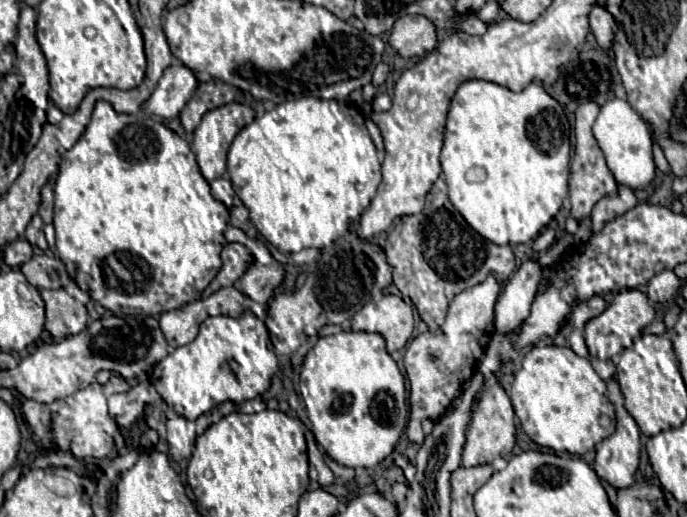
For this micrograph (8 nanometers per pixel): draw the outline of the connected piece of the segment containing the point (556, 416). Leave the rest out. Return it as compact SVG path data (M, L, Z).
M534 346L522 362L522 368L514 374L514 382L510 386L510 400L516 416L520 418L522 430L544 448L552 448L554 452L570 452L570 454L586 454L594 450L606 436L614 434L616 414L614 406L608 400L606 382L594 372L586 358L576 356L570 348L560 346Z

